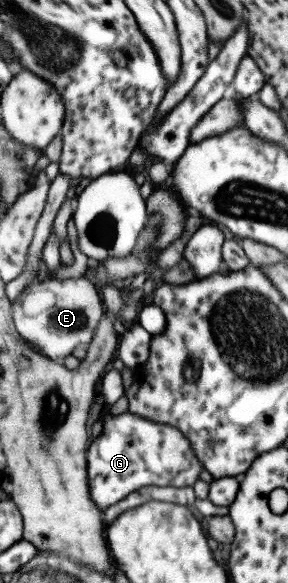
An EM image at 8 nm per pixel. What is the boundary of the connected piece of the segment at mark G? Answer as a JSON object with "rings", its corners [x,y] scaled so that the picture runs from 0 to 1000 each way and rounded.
{"rings":[[[368,705],[351,726],[347,746],[319,751],[302,772],[302,815],[313,851],[354,878],[497,834],[670,834],[708,808],[660,756],[615,734],[507,720],[451,705],[410,712]]]}

